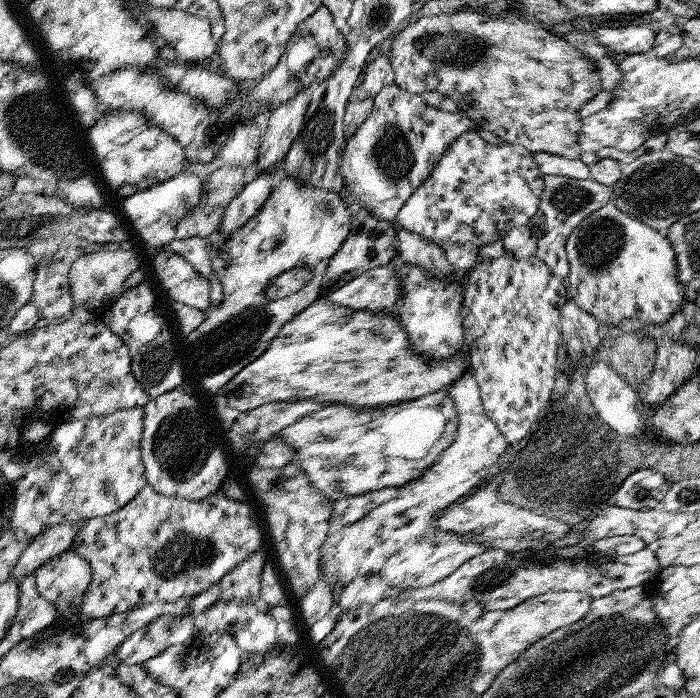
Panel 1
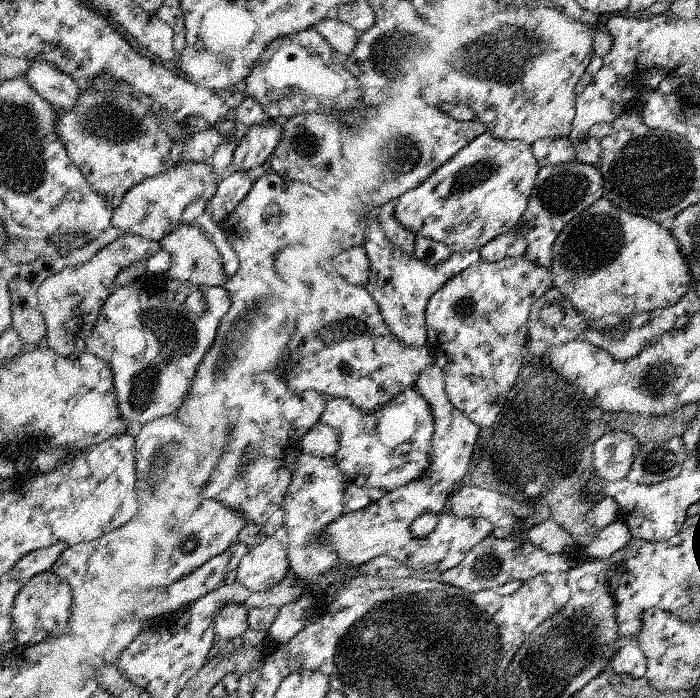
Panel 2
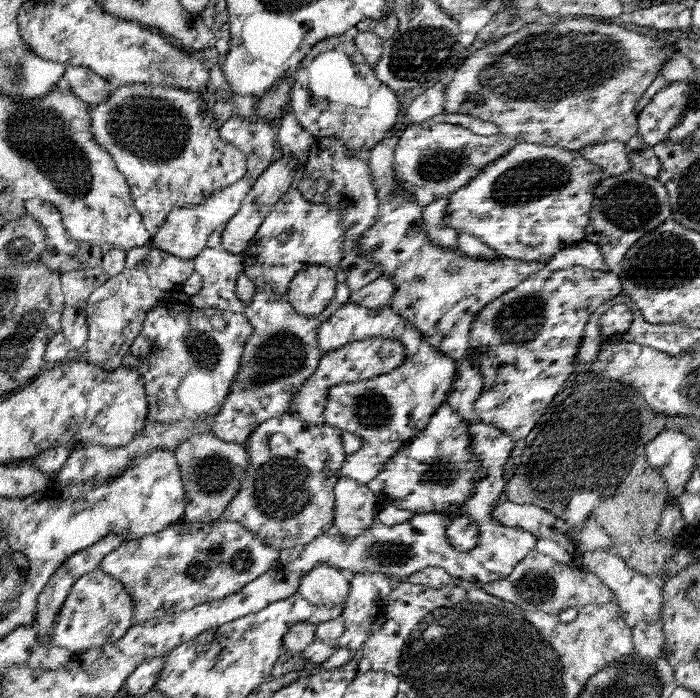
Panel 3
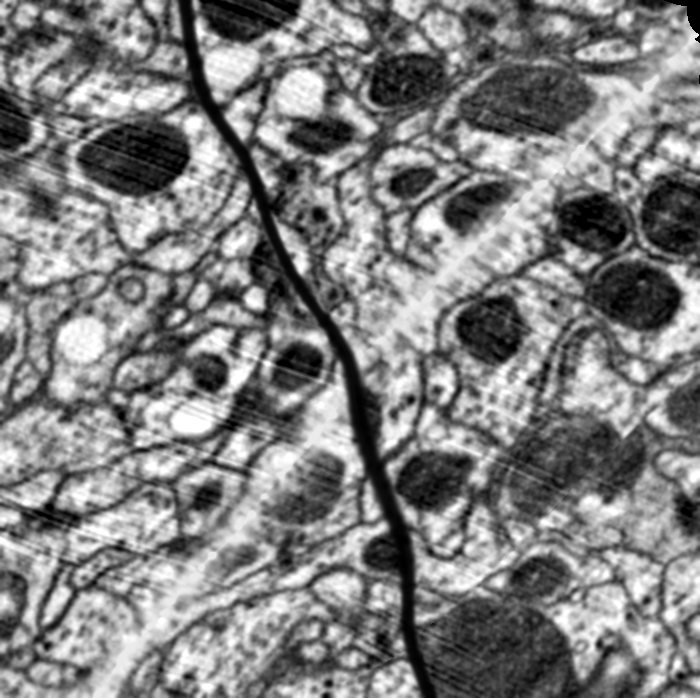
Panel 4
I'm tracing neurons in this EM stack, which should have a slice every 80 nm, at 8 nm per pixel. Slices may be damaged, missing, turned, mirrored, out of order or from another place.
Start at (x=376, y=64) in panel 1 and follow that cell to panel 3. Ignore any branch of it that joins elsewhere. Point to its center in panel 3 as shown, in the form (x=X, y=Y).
(x=428, y=106)

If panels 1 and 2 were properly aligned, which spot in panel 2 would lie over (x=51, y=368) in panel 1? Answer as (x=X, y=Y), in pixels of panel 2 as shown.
(x=37, y=395)

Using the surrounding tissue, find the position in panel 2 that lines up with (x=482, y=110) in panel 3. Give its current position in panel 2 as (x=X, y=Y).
(x=460, y=95)

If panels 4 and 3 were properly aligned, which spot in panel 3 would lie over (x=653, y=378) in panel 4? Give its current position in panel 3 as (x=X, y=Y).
(x=677, y=343)

